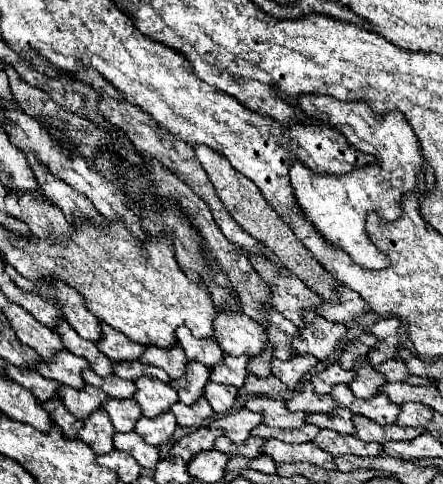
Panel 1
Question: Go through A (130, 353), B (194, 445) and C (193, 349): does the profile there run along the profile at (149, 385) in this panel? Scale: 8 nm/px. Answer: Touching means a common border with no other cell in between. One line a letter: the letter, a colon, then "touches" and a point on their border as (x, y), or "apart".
A: apart
B: apart
C: apart

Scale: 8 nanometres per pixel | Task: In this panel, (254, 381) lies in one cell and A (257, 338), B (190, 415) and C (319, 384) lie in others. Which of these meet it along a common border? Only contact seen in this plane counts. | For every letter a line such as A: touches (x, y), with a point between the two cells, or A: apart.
A: apart
B: apart
C: apart

